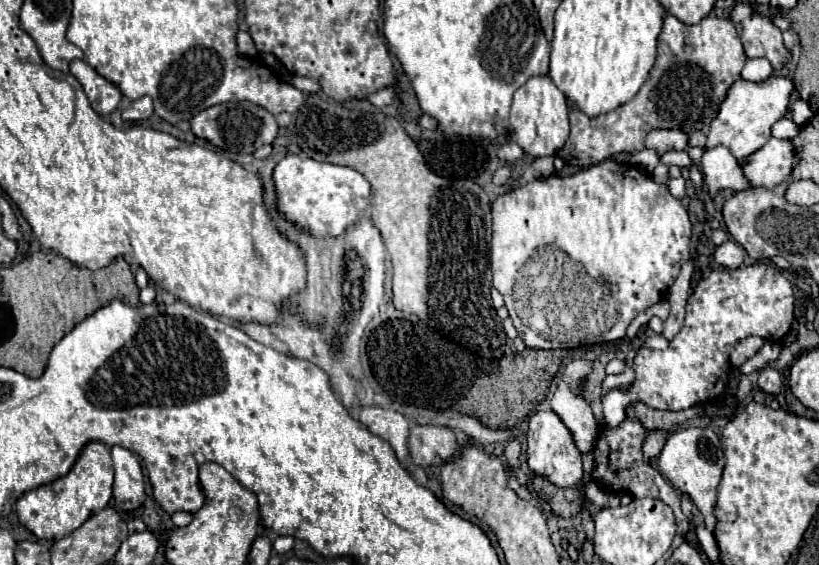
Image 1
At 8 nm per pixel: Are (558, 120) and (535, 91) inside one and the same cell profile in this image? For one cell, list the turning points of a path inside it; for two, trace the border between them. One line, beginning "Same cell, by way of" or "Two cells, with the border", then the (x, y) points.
Same cell, by way of (552, 114), (542, 81)

